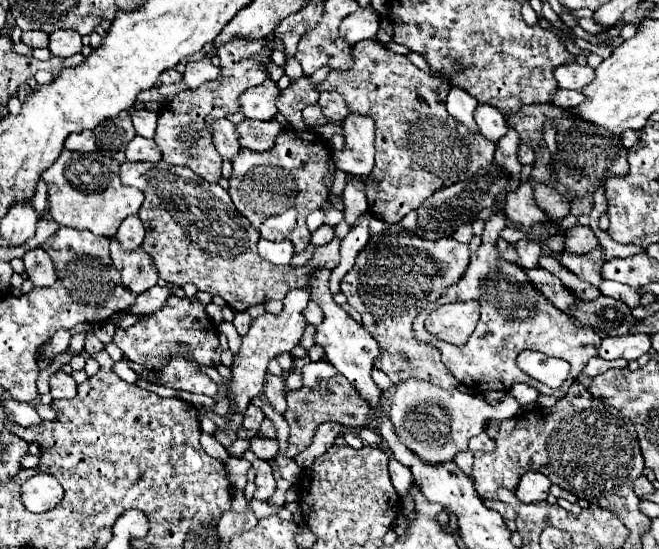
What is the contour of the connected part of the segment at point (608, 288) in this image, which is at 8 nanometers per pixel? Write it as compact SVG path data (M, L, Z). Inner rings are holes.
M604 279L600 285L602 294L620 300L630 309L640 305L641 292L631 286Z

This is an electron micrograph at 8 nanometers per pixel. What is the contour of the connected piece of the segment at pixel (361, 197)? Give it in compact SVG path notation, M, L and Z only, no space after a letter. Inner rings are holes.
M350 177L346 181L346 189L344 189L344 217L350 225L356 223L356 217L362 215L368 209L368 201L366 201L366 193L364 193L366 183L358 177Z

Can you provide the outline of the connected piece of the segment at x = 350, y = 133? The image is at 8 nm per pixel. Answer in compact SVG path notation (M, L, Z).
M350 113L344 123L346 149L334 153L334 165L352 175L370 175L375 157L375 122L370 115Z

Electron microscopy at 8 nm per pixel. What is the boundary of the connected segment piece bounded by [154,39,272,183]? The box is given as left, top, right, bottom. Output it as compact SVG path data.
M252 41L252 43L226 43L218 49L218 57L222 61L222 75L218 81L210 81L200 85L194 91L182 91L176 93L172 101L168 101L158 117L158 131L156 131L156 145L162 149L162 159L168 165L182 165L192 169L198 177L202 177L208 183L220 183L220 165L222 157L216 151L212 143L210 123L216 119L224 119L230 113L240 111L238 97L252 89L262 85L268 75L262 67L264 59L270 59L270 51L264 47L264 43Z

